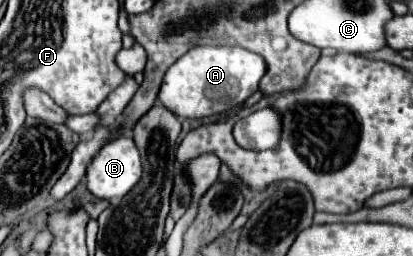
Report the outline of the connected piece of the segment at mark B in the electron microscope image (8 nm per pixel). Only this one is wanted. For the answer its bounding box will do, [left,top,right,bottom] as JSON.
[87,135,143,201]

